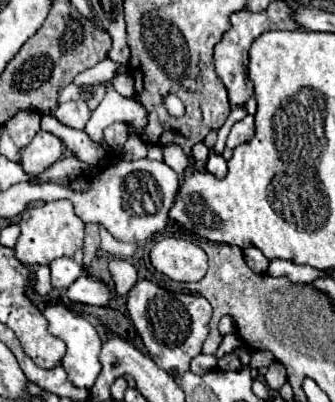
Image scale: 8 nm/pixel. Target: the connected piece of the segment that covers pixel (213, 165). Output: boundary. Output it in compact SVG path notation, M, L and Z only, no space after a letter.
M211 152L209 154L209 160L207 160L207 170L219 178L223 178L227 174L227 162L225 158L221 156L221 170L219 170L219 154L217 152Z

